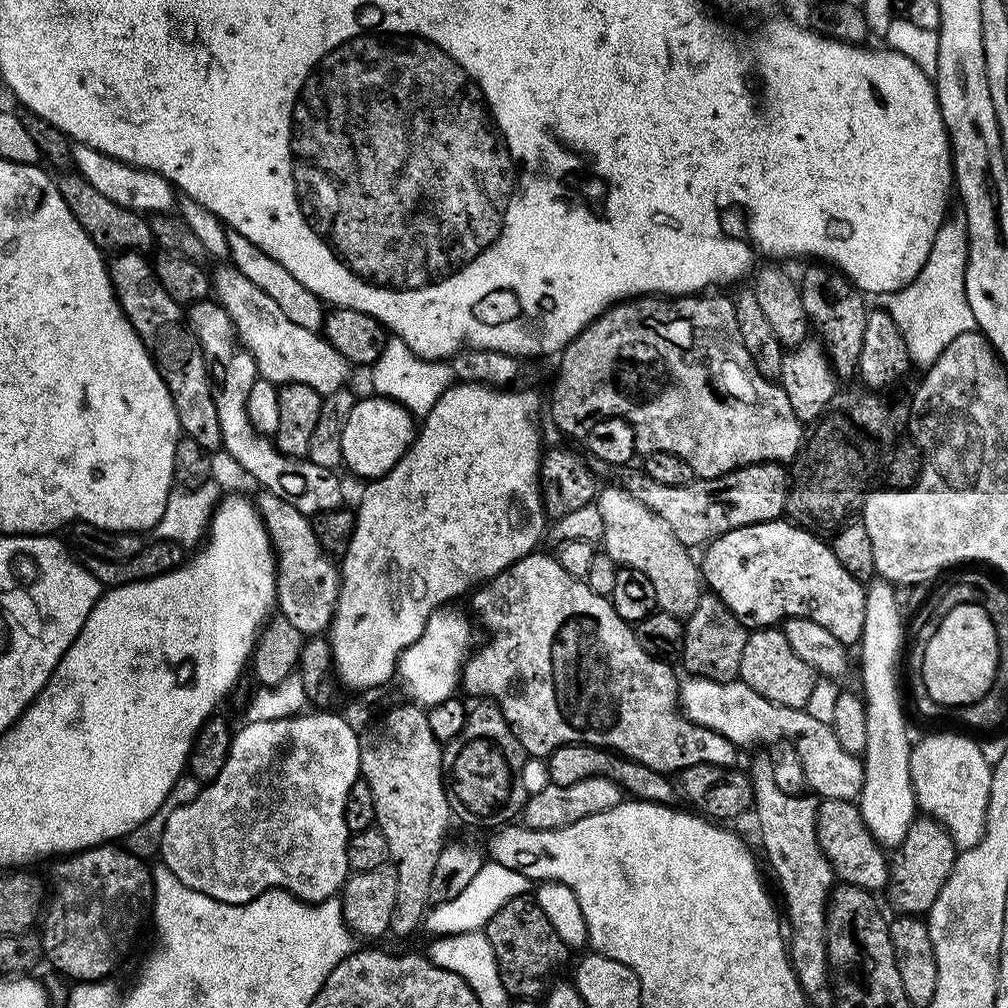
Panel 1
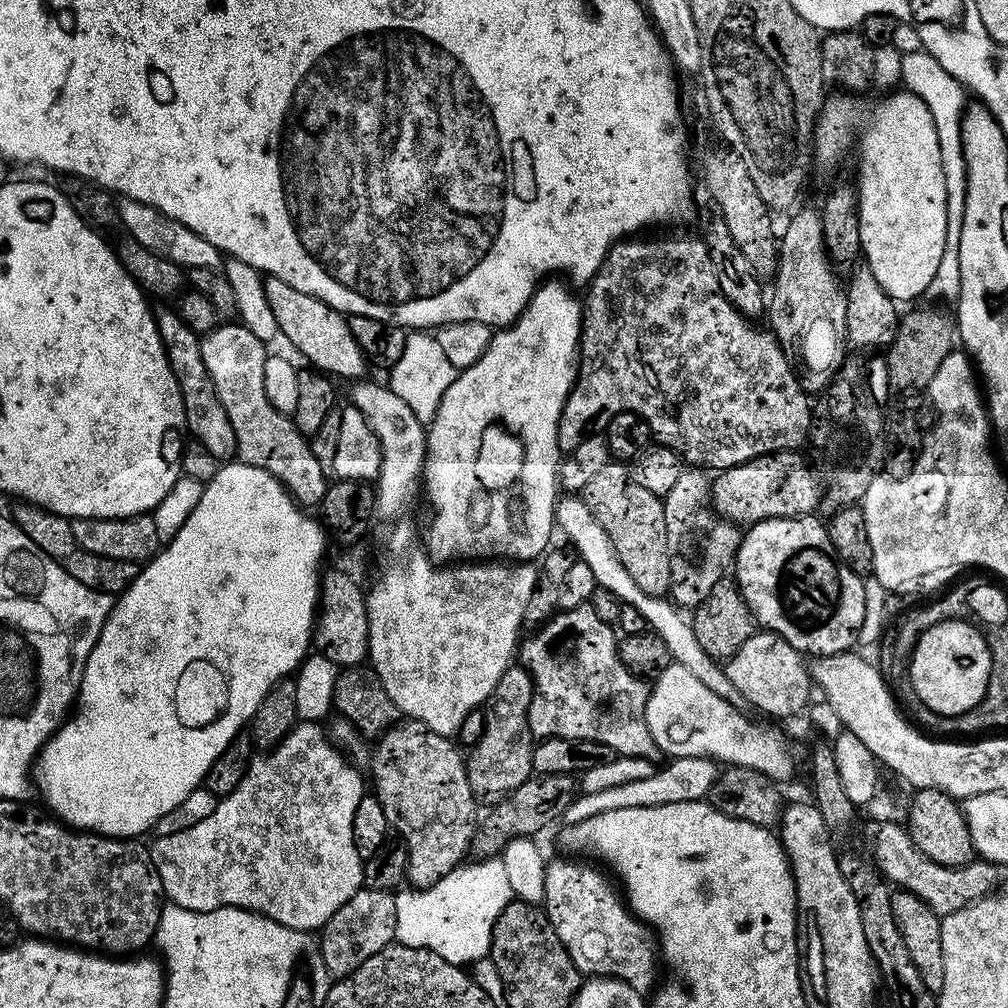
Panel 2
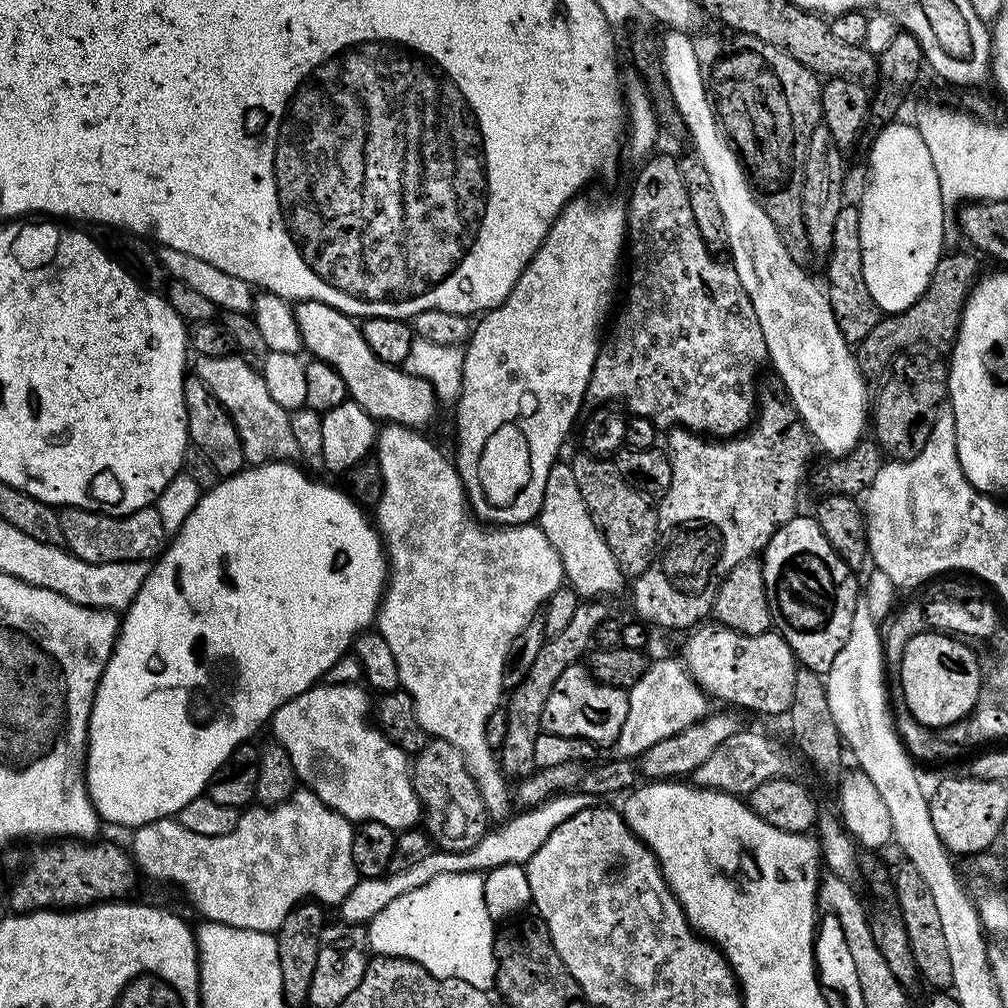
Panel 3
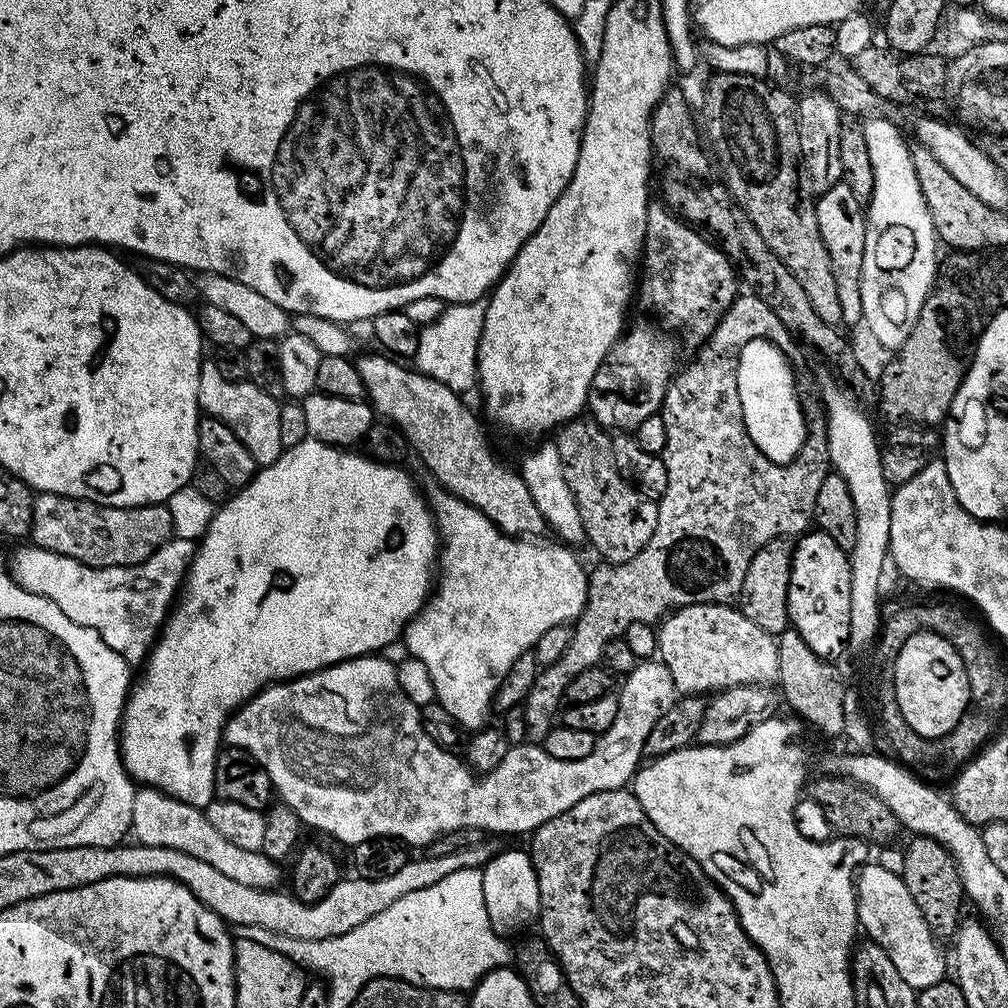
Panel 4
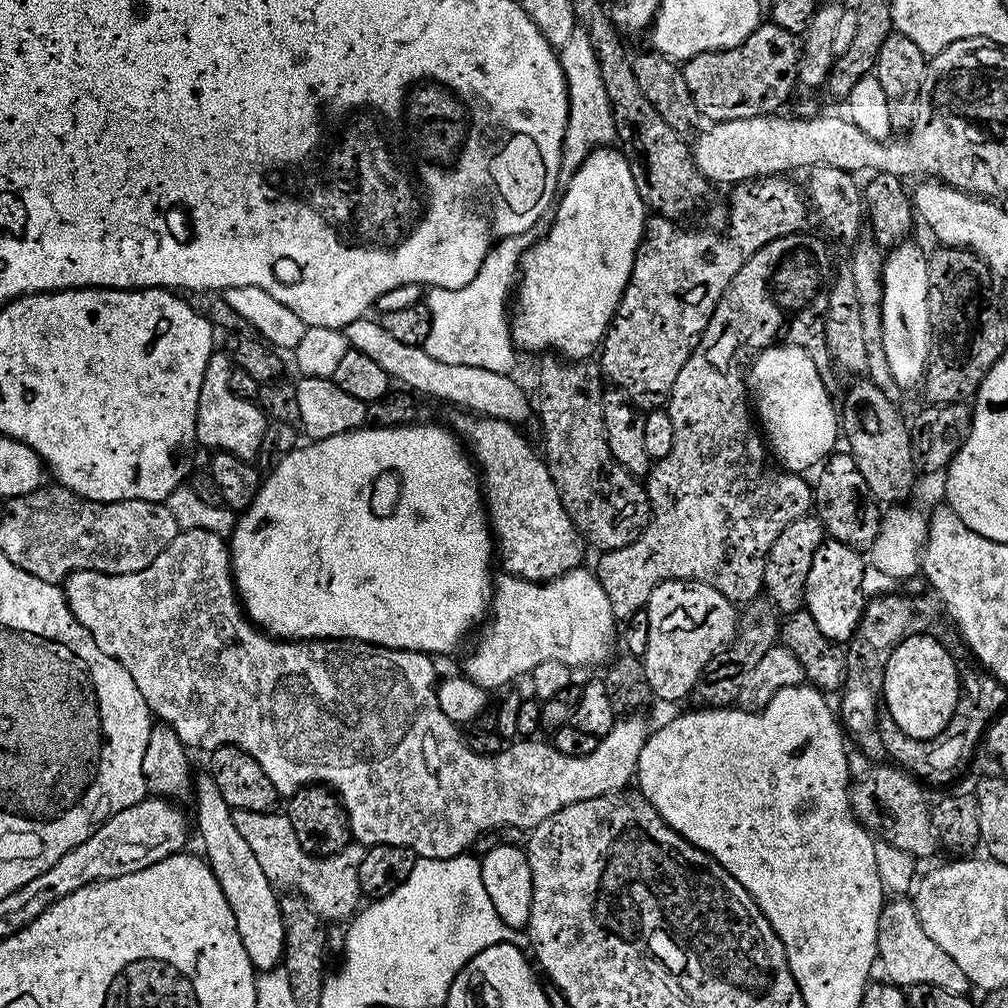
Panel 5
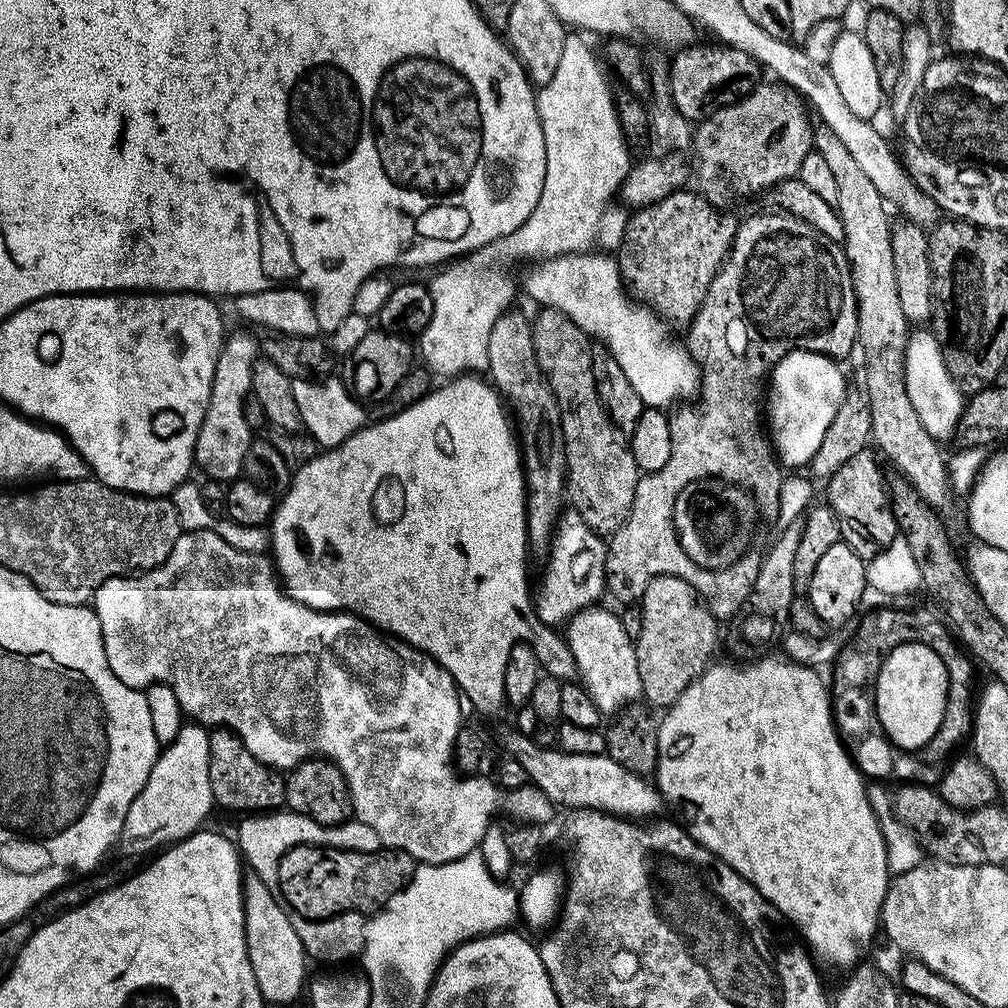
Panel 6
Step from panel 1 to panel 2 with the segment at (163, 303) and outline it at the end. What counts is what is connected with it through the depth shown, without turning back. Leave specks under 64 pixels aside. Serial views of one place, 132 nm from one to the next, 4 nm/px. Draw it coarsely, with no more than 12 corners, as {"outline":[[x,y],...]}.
{"outline":[[179,311],[154,315],[182,394],[187,435],[216,460],[236,456],[200,336]]}

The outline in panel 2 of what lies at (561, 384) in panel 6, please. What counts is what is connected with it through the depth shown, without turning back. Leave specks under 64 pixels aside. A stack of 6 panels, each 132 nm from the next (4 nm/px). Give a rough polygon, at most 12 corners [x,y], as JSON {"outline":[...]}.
{"outline":[[609,462],[582,499],[648,596],[672,587],[663,499]]}

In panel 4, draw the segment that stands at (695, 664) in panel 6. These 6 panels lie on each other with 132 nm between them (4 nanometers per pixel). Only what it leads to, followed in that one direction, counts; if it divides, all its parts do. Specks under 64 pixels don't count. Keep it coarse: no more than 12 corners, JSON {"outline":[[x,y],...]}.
{"outline":[[732,604],[664,617],[680,694],[779,677],[776,640]]}

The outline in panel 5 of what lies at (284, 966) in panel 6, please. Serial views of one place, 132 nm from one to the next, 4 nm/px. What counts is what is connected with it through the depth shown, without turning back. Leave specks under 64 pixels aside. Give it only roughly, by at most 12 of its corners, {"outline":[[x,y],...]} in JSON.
{"outline":[[211,773],[195,777],[203,855],[254,968],[284,955],[281,897]]}

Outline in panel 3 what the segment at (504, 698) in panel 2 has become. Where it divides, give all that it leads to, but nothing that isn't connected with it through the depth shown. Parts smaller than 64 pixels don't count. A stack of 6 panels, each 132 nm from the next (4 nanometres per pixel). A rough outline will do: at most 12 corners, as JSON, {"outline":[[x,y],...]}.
{"outline":[[581,602],[562,634],[547,637],[506,700],[505,777],[537,771],[534,742],[562,670],[593,647],[608,616]]}

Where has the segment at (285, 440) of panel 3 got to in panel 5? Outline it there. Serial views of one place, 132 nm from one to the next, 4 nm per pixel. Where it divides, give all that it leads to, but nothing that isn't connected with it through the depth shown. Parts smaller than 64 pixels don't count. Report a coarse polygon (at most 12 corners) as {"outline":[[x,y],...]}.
{"outline":[[220,354],[206,366],[196,438],[249,462],[266,448],[259,403],[228,389]]}

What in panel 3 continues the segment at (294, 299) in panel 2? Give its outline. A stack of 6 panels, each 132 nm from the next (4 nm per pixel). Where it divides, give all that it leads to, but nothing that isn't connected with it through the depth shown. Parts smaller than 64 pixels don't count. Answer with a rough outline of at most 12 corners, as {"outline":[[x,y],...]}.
{"outline":[[317,300],[294,308],[309,357],[342,374],[377,422],[427,429],[430,382],[382,362],[353,317]]}

